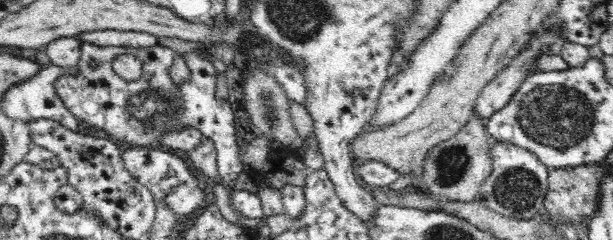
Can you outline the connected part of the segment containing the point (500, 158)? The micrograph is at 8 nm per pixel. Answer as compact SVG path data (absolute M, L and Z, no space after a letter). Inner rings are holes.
M491 142L493 169L490 176L481 184L476 200L495 213L516 220L530 220L545 212L544 199L549 187L549 168L527 148L510 142Z

